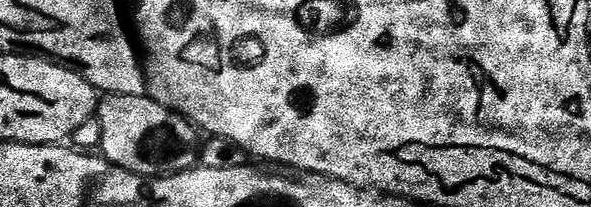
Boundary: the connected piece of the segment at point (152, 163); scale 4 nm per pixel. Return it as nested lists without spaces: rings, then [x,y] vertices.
[[[107,94],[99,101],[96,117],[104,131],[101,157],[114,166],[145,178],[167,178],[199,165],[198,127],[181,114],[164,108],[164,104],[156,104],[156,100],[144,96]]]

